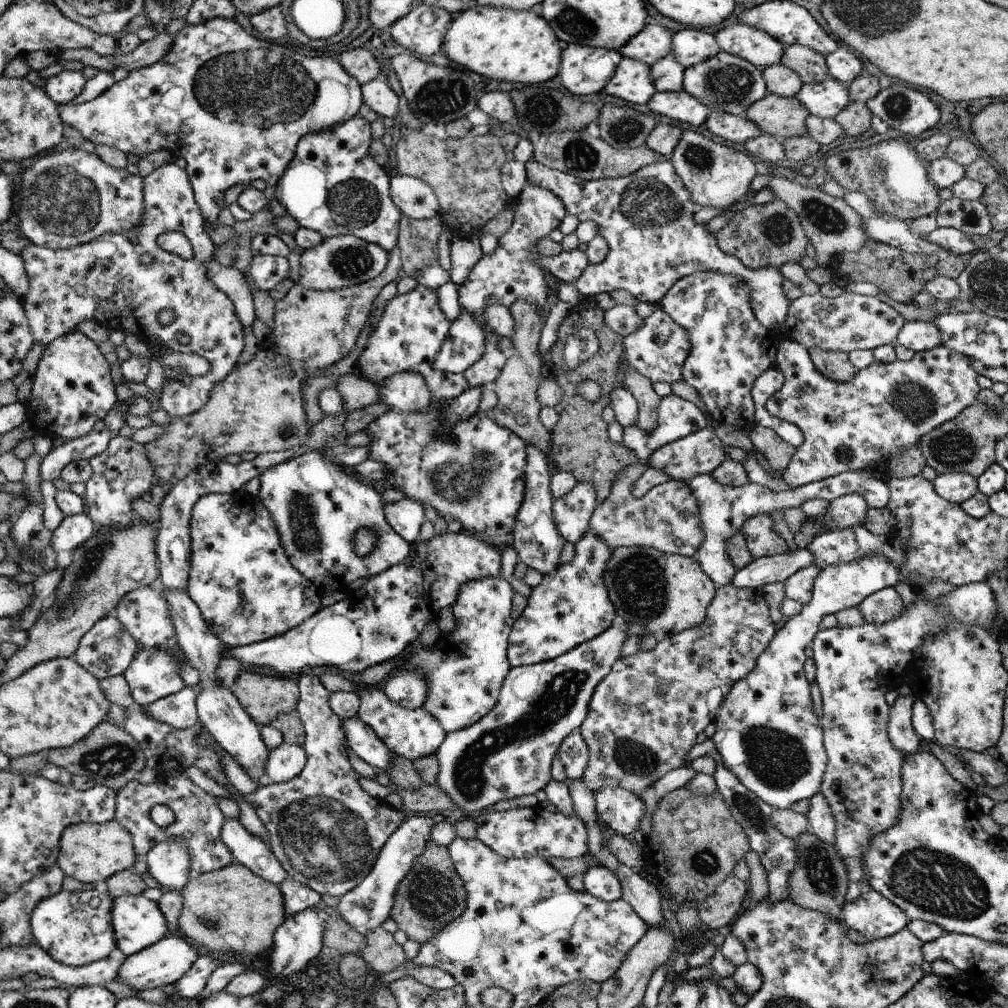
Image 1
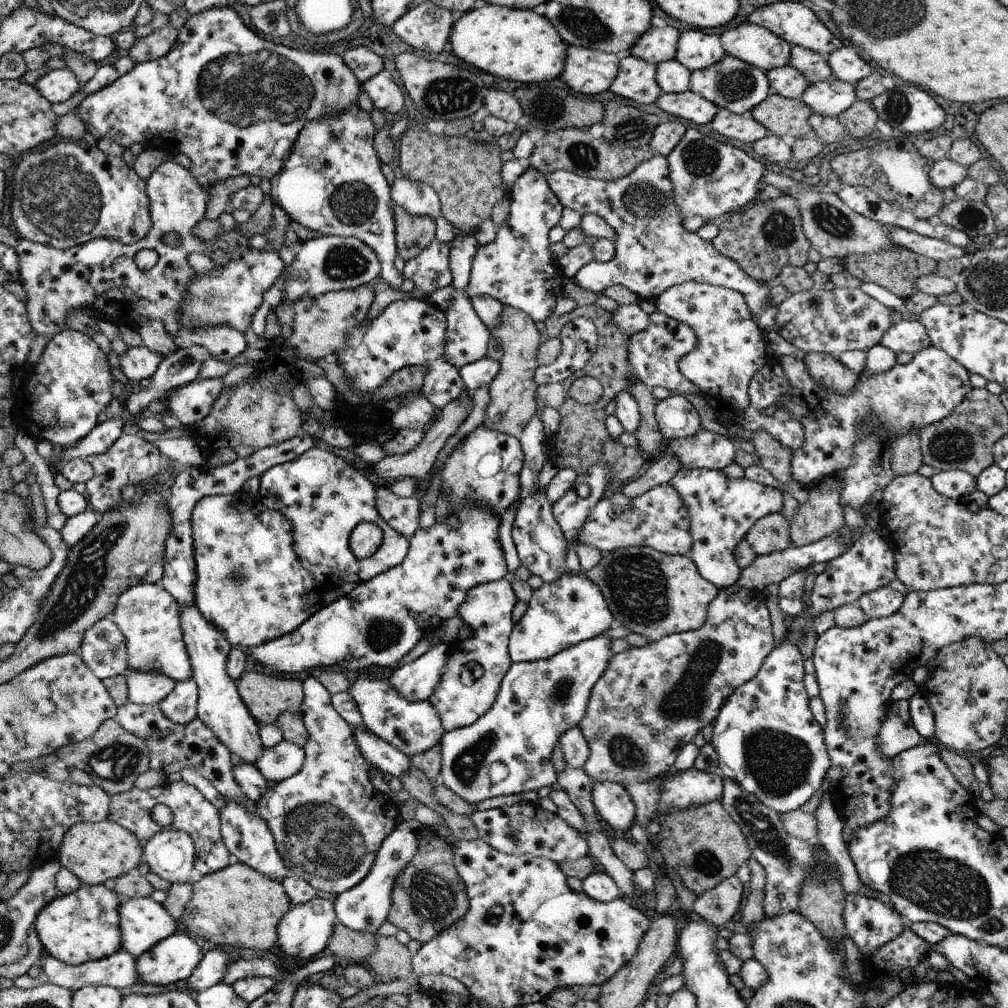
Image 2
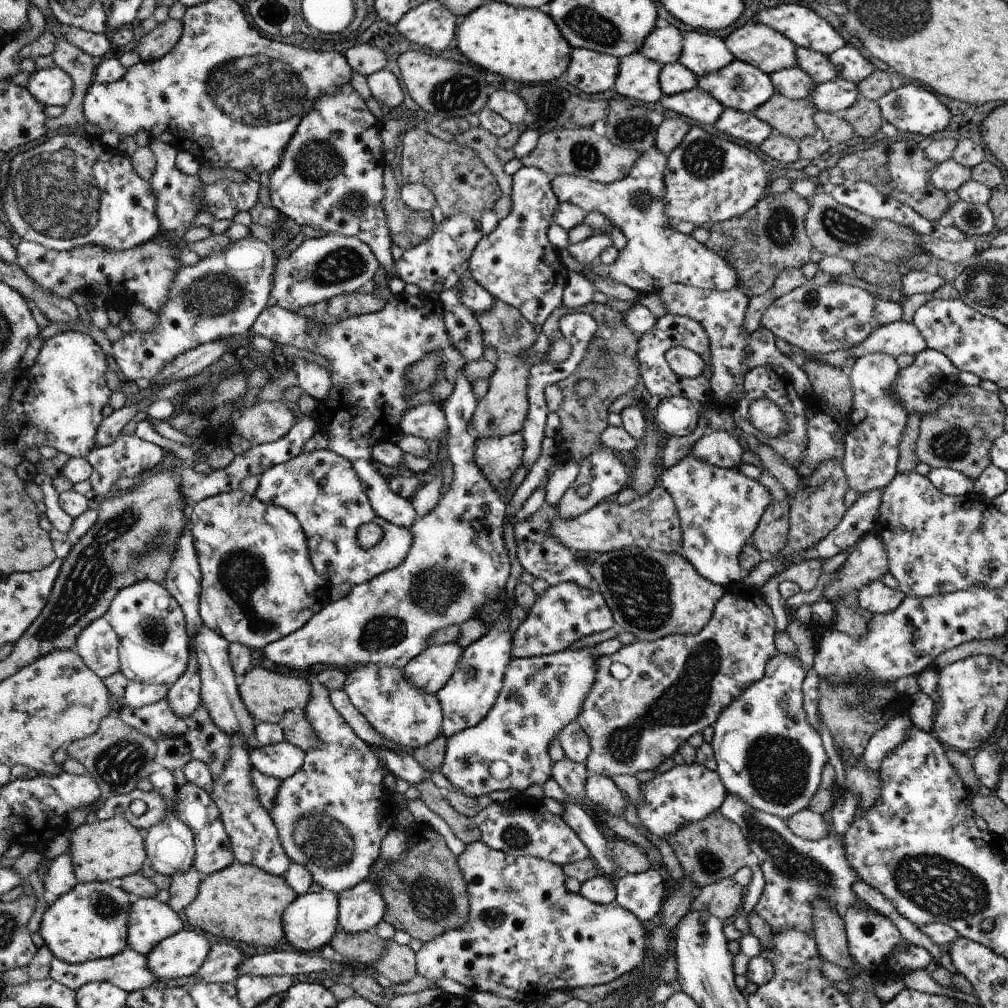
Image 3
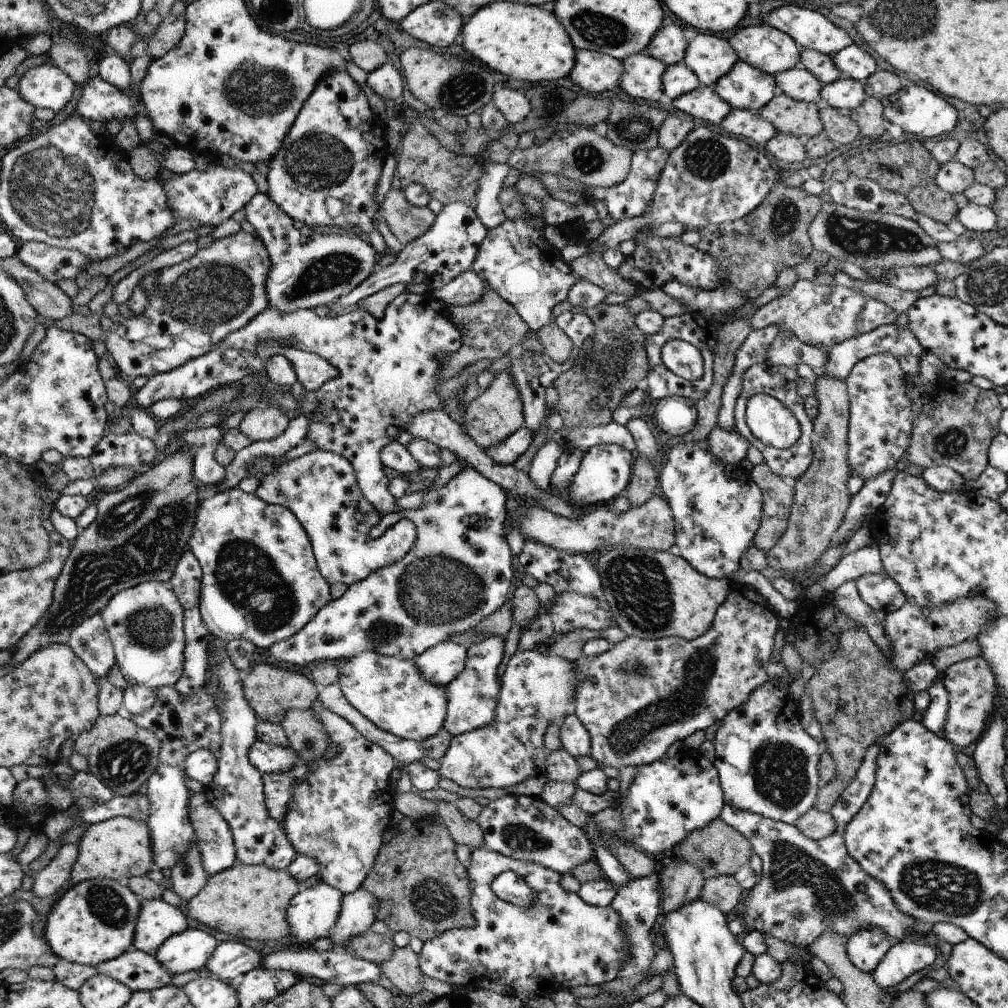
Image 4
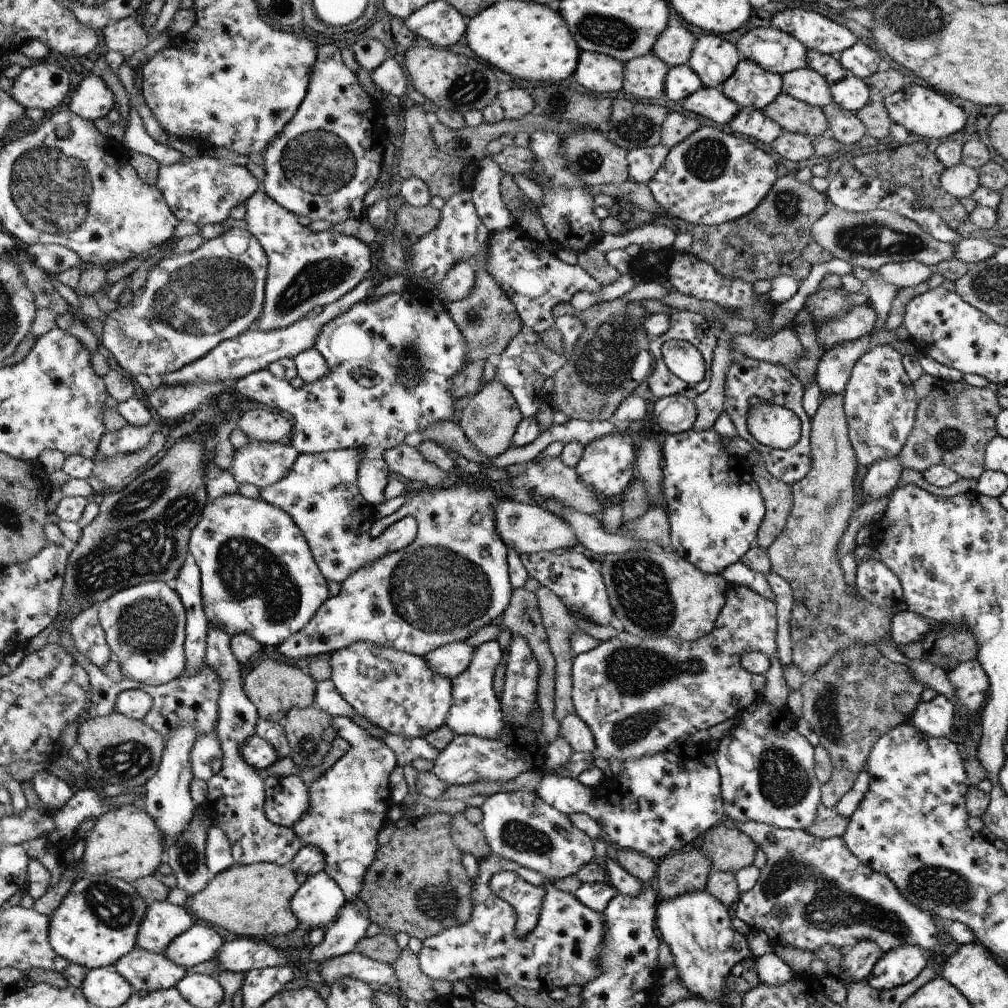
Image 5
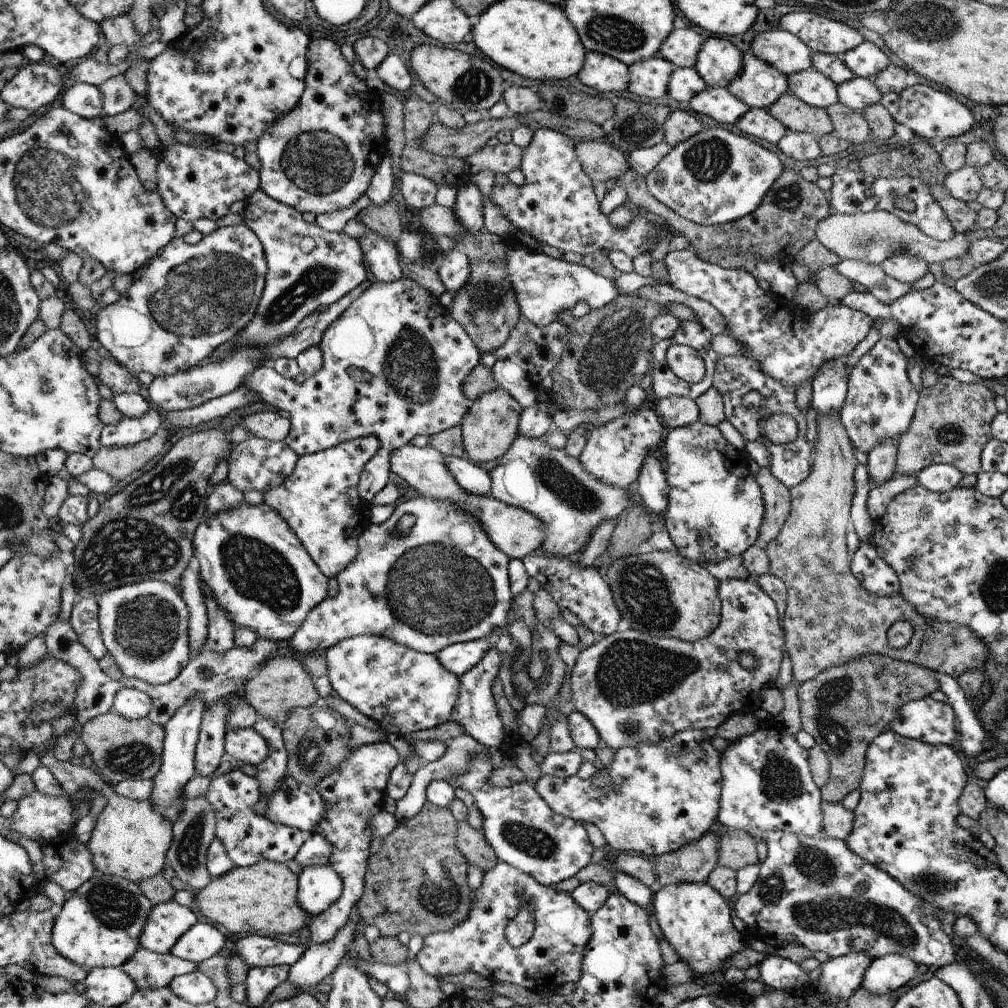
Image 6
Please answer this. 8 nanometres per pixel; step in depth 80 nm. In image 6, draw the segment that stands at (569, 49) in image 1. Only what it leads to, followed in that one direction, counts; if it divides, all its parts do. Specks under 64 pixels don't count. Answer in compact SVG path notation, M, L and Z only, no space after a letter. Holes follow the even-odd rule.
M589 51L577 77L582 84L602 92L622 92L629 86L629 65L602 53Z

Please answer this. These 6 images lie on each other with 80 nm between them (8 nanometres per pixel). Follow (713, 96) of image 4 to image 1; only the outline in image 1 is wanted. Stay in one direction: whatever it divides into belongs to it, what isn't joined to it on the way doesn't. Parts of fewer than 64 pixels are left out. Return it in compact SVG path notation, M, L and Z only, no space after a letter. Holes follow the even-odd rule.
M657 91L647 104L648 108L670 120L700 126L707 122L713 110L686 91Z

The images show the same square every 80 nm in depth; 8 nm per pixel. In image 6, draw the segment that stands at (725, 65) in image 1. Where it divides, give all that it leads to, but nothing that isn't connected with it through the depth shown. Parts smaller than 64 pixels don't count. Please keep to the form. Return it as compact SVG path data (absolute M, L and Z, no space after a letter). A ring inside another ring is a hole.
M752 52L743 53L741 72L726 87L749 108L768 108L779 96L788 92L787 75Z

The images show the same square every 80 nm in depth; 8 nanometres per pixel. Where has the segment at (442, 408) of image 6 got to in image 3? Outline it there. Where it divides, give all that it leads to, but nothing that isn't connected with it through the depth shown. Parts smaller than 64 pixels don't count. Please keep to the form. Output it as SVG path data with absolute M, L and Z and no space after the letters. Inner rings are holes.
M404 292L386 302L381 311L354 315L331 327L322 327L310 318L301 317L296 312L271 303L261 312L248 335L202 343L178 355L173 362L165 364L160 374L153 376L150 381L151 388L156 389L171 381L186 381L200 374L228 352L227 346L230 343L235 346L235 350L244 348L252 341L253 334L277 340L279 347L297 350L306 355L316 353L328 359L328 365L333 370L332 386L328 396L318 403L318 429L328 437L327 448L354 464L379 517L393 525L410 529L418 518L414 506L409 499L395 495L390 490L389 483L376 472L372 466L372 450L378 442L386 442L392 434L398 432L400 422L410 408L404 402L404 397L407 396L404 394L407 383L404 380L406 368L427 353L438 350L442 358L442 370L437 372L434 385L428 389L433 403L442 409L455 389L457 372L465 366L466 360L450 342L440 296L427 293L424 298L418 298L418 295L412 296Z

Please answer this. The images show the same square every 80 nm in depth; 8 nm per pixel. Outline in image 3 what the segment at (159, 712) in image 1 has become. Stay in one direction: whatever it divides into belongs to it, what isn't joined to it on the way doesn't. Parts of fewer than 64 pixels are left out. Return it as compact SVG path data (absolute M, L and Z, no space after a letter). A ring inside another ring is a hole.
M192 653L189 656L188 671L169 687L169 691L165 696L172 712L180 717L187 717L192 714L192 711L195 711L198 705L201 704L201 680L198 669L196 653Z

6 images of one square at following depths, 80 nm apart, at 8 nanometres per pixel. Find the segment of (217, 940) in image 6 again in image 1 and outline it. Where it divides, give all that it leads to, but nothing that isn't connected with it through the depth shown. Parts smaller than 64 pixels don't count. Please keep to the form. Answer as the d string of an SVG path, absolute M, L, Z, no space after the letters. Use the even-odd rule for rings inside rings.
M169 934L164 939L145 948L144 951L127 956L118 969L117 980L134 988L136 991L151 988L169 989L180 977L187 973L187 970L199 957L194 944L182 936L174 937Z

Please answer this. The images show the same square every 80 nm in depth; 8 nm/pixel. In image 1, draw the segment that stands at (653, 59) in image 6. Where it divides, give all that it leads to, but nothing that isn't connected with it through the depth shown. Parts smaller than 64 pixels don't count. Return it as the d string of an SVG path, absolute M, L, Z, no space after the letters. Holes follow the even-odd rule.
M623 58L604 90L632 104L648 104L658 91L653 83L651 70L651 66L642 61Z

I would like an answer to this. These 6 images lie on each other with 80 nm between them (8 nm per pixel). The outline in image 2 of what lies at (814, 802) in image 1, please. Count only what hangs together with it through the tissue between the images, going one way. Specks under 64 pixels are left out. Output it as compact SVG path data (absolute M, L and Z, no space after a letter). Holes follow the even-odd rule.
M823 792L820 804L812 813L816 817L817 842L829 852L841 873L841 883L848 893L864 893L882 899L890 904L886 895L874 892L859 879L857 868L852 862L847 844L843 839L843 822L837 811L834 798L830 792Z

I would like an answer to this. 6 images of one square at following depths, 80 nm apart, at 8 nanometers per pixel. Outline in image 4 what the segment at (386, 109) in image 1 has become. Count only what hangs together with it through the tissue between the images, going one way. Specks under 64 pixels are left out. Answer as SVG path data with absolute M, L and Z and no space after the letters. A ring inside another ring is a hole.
M386 62L380 68L368 73L367 86L388 104L404 94L404 80L390 62Z

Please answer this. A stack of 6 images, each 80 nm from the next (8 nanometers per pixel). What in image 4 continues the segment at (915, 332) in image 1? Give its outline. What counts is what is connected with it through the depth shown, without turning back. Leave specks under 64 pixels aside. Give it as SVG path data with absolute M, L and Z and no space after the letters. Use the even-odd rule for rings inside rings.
M896 323L889 325L880 325L878 328L867 333L858 334L856 337L842 341L840 344L833 346L829 351L828 362L821 368L825 375L845 380L850 374L852 367L863 358L878 353L890 353L896 358L899 356L912 355L919 358L924 352L922 343L917 340L913 332L907 327L900 330Z

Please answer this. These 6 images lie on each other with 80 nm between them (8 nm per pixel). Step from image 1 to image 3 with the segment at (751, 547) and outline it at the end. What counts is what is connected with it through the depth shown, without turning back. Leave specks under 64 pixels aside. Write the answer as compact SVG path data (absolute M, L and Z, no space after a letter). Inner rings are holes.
M760 469L762 475L758 480L769 490L771 501L753 532L750 544L762 554L773 556L778 555L787 543L790 504L782 485L766 469Z

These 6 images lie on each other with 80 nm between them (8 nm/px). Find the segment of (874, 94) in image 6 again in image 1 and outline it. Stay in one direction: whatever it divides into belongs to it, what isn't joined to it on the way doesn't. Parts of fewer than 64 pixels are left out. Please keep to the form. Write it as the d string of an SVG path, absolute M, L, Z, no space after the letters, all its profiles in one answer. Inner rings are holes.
M832 77L819 83L806 83L795 94L810 115L832 119L851 102L848 84L842 84Z

